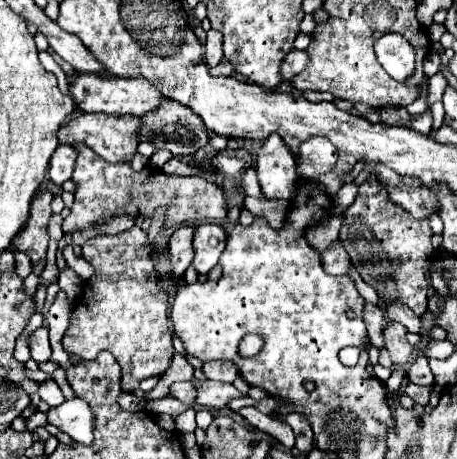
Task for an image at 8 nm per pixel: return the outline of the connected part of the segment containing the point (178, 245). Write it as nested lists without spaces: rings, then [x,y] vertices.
[[[183,226],[183,228],[175,230],[171,240],[169,240],[169,262],[171,262],[175,282],[183,276],[183,272],[191,264],[191,256],[193,256],[191,240],[193,240],[193,234],[195,234],[193,226]]]

